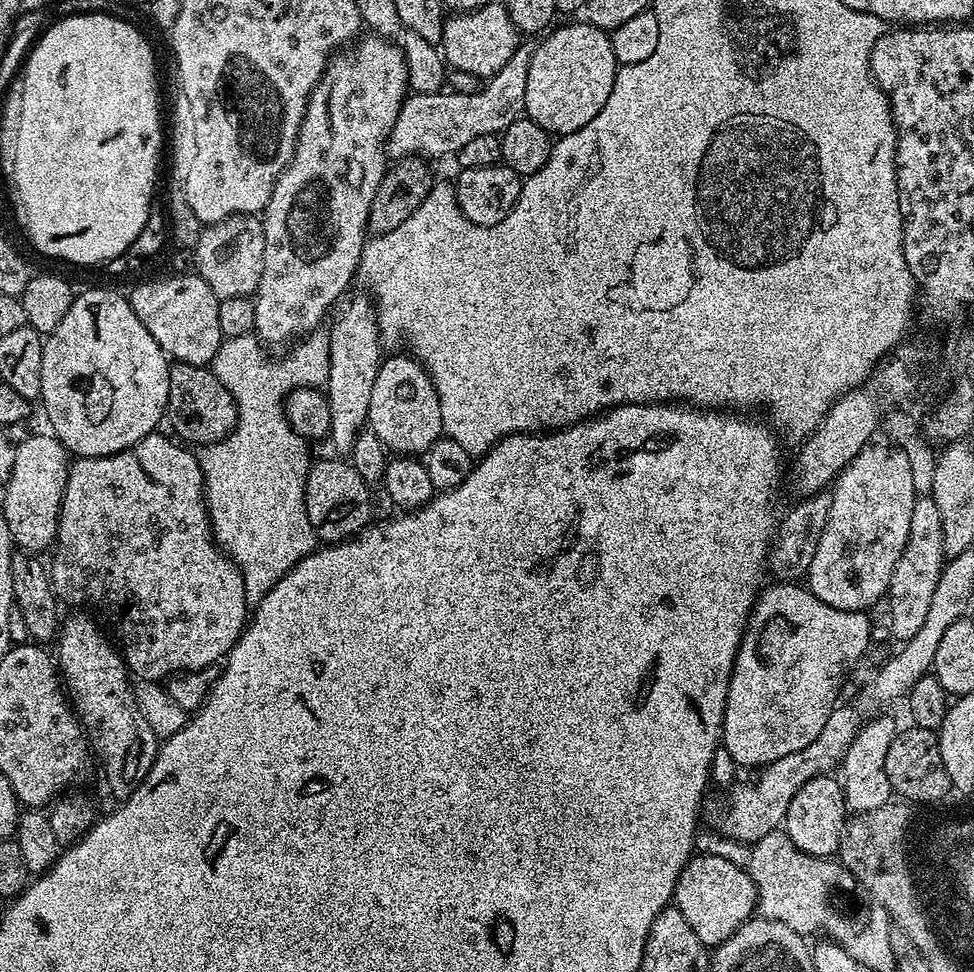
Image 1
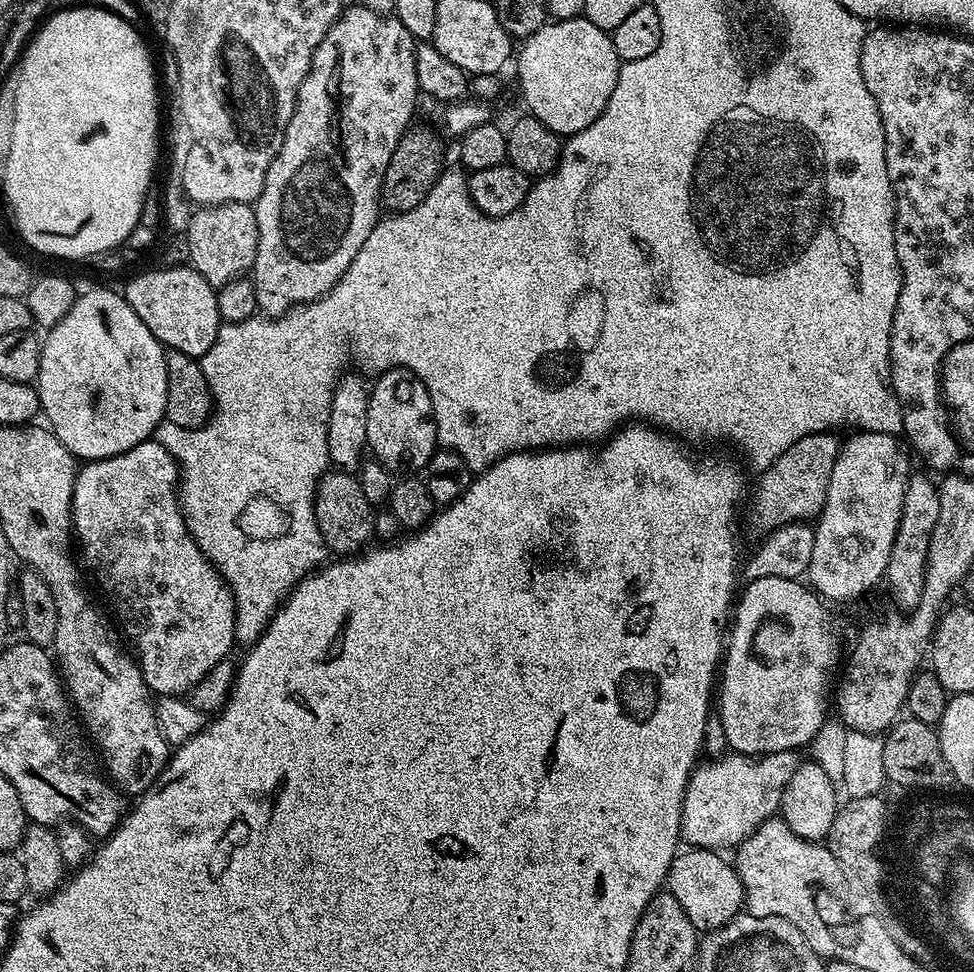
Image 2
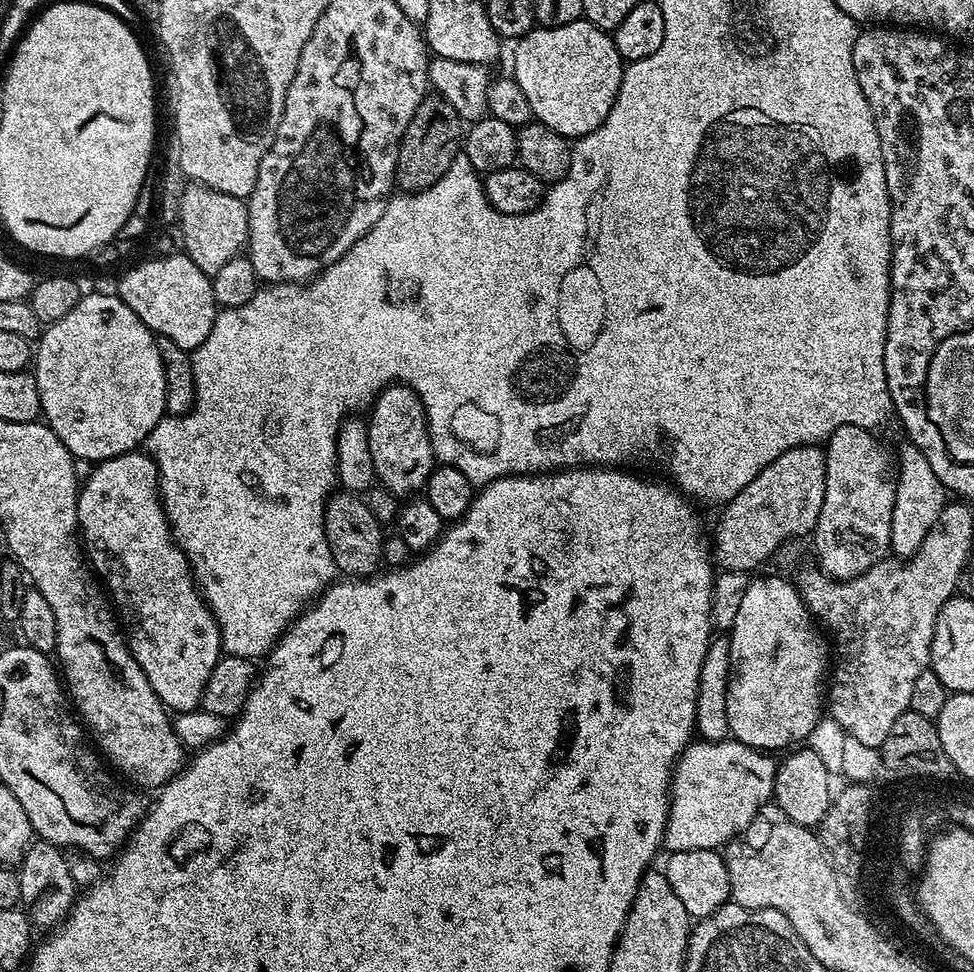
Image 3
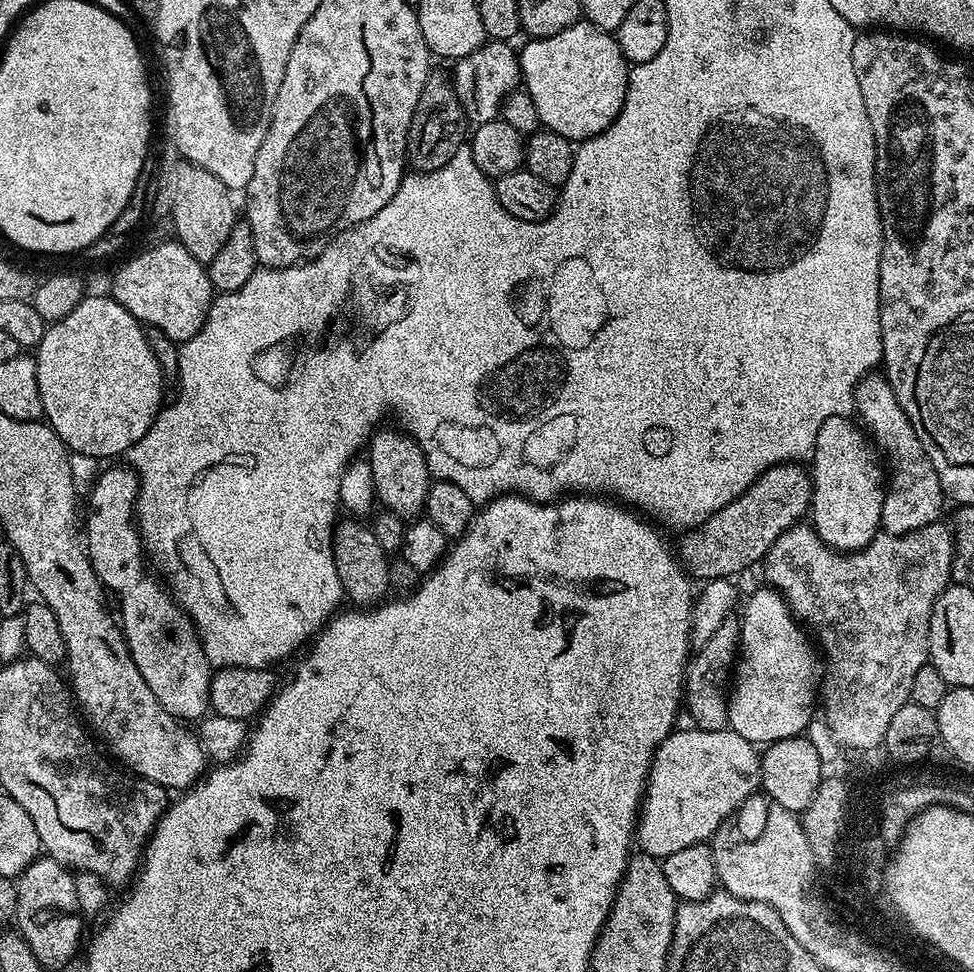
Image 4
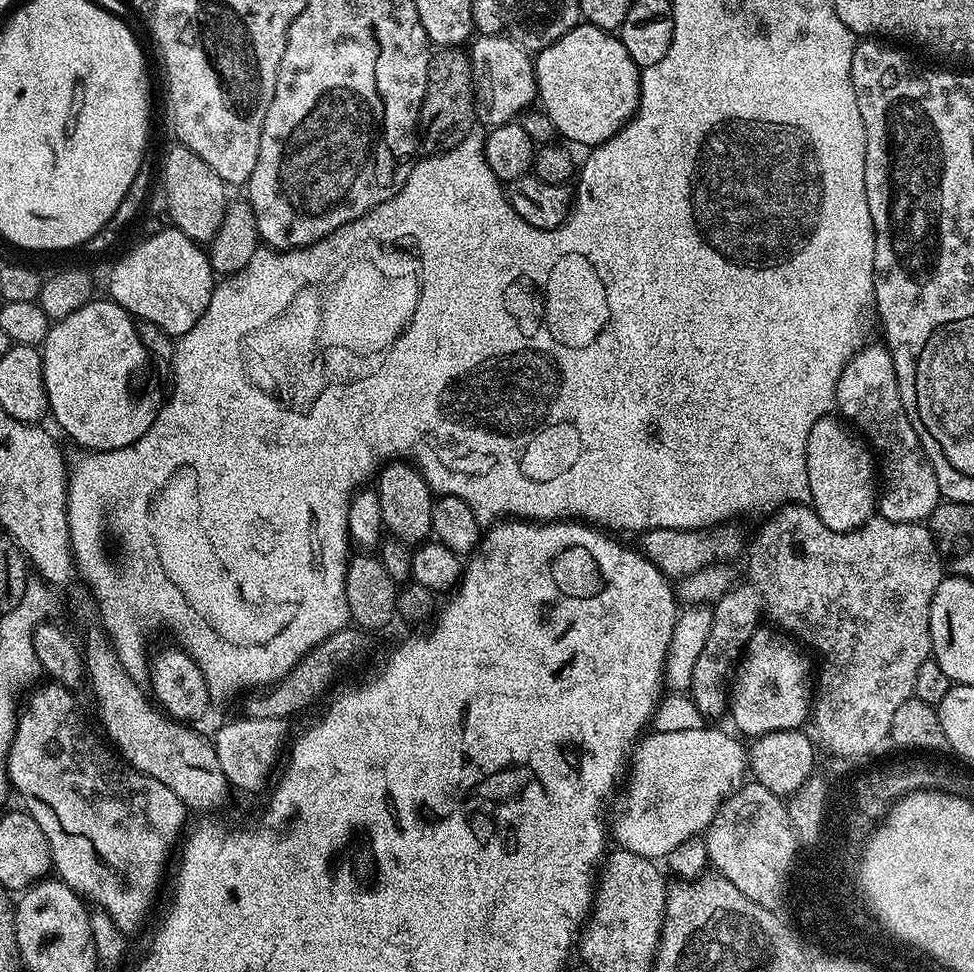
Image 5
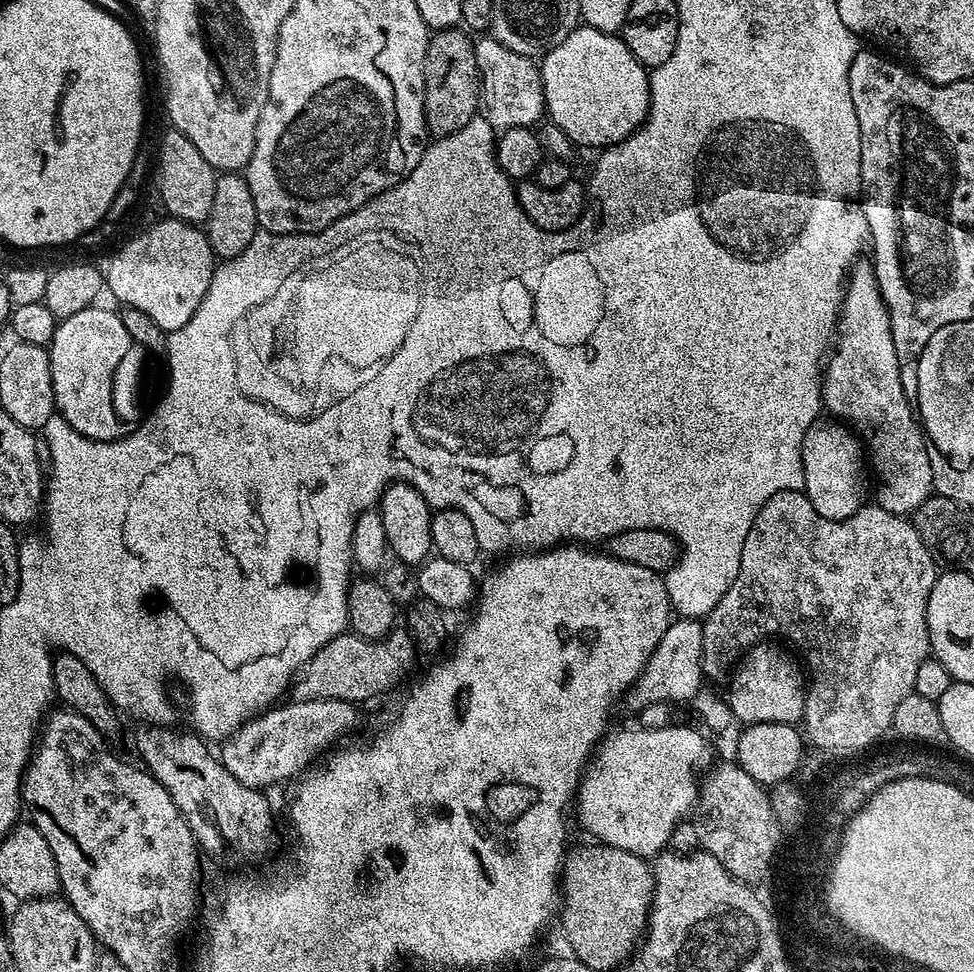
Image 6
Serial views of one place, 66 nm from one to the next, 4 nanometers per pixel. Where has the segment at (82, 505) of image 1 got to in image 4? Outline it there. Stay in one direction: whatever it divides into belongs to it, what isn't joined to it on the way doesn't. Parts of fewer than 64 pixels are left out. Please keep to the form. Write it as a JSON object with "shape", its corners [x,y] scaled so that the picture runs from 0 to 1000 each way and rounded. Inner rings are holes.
{"shape":[[[134,480],[111,481],[99,494],[94,507],[90,510],[90,539],[88,535],[88,567],[99,594],[116,614],[123,616],[121,638],[125,643],[131,668],[136,674],[138,685],[142,685],[142,693],[150,698],[150,706],[162,718],[166,730],[186,743],[204,742],[215,731],[217,700],[220,688],[214,682],[209,672],[209,662],[201,649],[197,635],[181,620],[180,613],[170,607],[159,592],[152,593],[153,581],[150,579],[148,557],[144,553],[144,545],[140,537],[140,510],[144,507],[144,492]]]}

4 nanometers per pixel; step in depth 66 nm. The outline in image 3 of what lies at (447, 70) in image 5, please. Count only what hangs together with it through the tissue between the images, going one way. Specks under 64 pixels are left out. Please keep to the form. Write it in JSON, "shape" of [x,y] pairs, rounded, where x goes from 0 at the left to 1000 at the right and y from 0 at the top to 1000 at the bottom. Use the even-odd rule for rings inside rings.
{"shape":[[[447,97],[436,98],[429,113],[425,113],[425,121],[421,121],[417,138],[411,143],[406,192],[412,199],[422,200],[446,191],[446,187],[450,187],[450,183],[454,183],[454,179],[462,175],[462,167],[466,167],[466,163],[473,159],[477,135],[477,124],[473,123],[462,105]]]}

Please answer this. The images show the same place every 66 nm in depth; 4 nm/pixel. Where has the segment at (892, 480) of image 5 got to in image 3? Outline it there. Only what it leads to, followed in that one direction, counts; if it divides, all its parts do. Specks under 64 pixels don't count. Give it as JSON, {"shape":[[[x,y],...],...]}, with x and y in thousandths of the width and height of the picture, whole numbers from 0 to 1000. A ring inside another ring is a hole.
{"shape":[[[928,455],[922,465],[922,489],[920,491],[920,507],[918,508],[918,529],[914,533],[914,568],[920,574],[934,574],[951,558],[951,549],[955,549],[955,541],[963,537],[963,529],[967,529],[971,517],[971,504],[959,488],[955,475],[951,475],[951,467],[943,463],[934,455]]]}

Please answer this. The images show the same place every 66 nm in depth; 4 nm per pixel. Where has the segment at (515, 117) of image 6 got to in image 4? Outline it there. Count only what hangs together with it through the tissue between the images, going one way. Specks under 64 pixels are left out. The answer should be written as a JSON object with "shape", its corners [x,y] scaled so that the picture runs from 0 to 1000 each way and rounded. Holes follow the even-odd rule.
{"shape":[[[501,41],[487,56],[467,63],[465,70],[468,71],[463,71],[462,81],[470,97],[470,105],[474,105],[476,116],[486,129],[510,122],[518,101],[531,94],[536,82],[534,59],[531,50],[526,48],[525,44],[515,41]]]}

